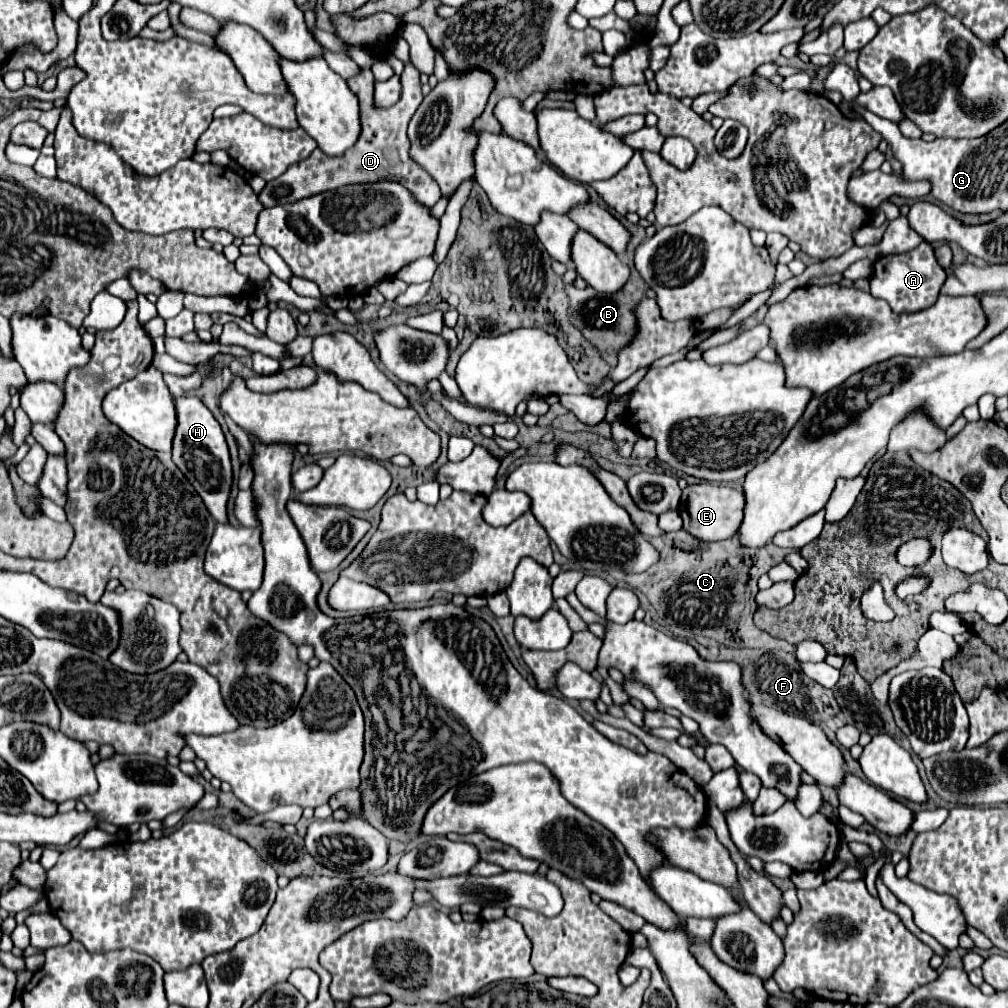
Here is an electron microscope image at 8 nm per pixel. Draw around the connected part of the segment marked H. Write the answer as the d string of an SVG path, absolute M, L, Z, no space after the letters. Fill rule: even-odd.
M197 396L175 398L177 410L177 428L173 438L173 462L185 474L185 478L193 484L197 494L203 498L207 510L215 518L215 522L227 522L227 500L231 492L231 460L225 444L225 436L221 432L219 422L213 418L209 408Z

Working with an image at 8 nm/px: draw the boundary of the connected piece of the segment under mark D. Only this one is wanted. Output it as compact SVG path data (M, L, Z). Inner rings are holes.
M403 38L393 40L389 44L389 51L405 63L405 70L401 74L403 94L401 94L399 102L387 110L379 110L373 106L373 74L371 74L371 70L347 80L347 86L359 98L359 110L361 110L361 126L363 128L361 128L357 142L343 156L331 158L331 156L319 152L319 148L317 148L307 160L291 164L283 176L267 182L267 186L259 194L259 198L263 200L265 206L297 202L297 200L303 200L303 198L309 198L309 196L315 196L315 194L321 194L327 190L337 190L341 186L373 184L373 182L385 182L385 180L407 182L407 190L411 192L411 196L427 208L431 208L441 198L439 186L435 184L435 180L431 180L431 176L427 176L427 172L423 172L417 164L411 164L411 158L409 158L411 142L407 138L407 124L423 100L419 72L409 64L409 44Z

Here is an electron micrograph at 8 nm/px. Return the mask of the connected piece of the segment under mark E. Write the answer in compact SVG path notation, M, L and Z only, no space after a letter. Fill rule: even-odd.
M693 484L683 490L683 500L679 504L679 514L683 518L683 530L701 542L727 540L737 534L743 520L743 492L731 486L717 484Z

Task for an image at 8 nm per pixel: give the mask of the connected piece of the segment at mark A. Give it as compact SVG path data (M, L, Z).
M921 242L917 248L909 252L887 254L875 260L873 276L871 276L871 294L875 298L885 300L893 308L893 312L911 314L935 304L943 278L945 278L945 270L939 266L933 254L933 246L929 242Z

